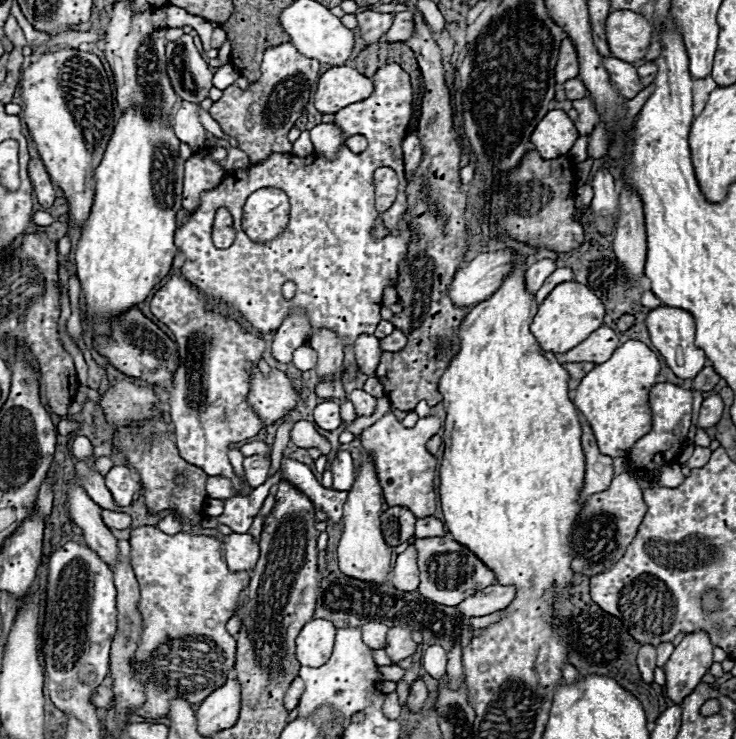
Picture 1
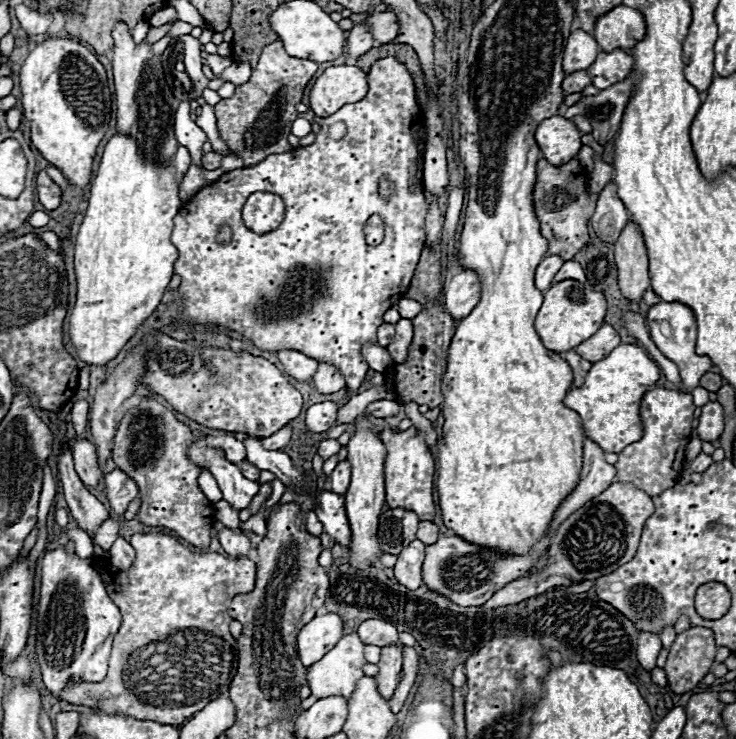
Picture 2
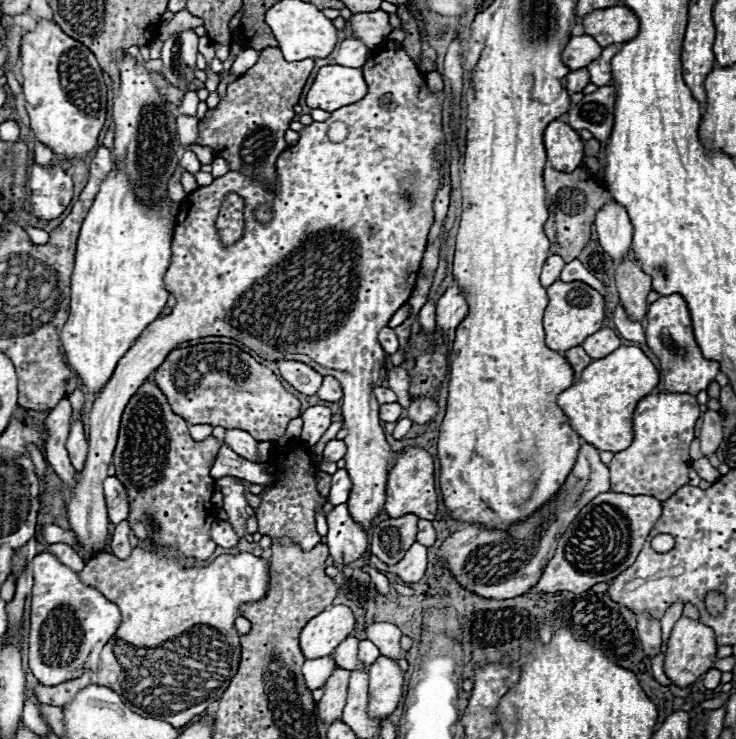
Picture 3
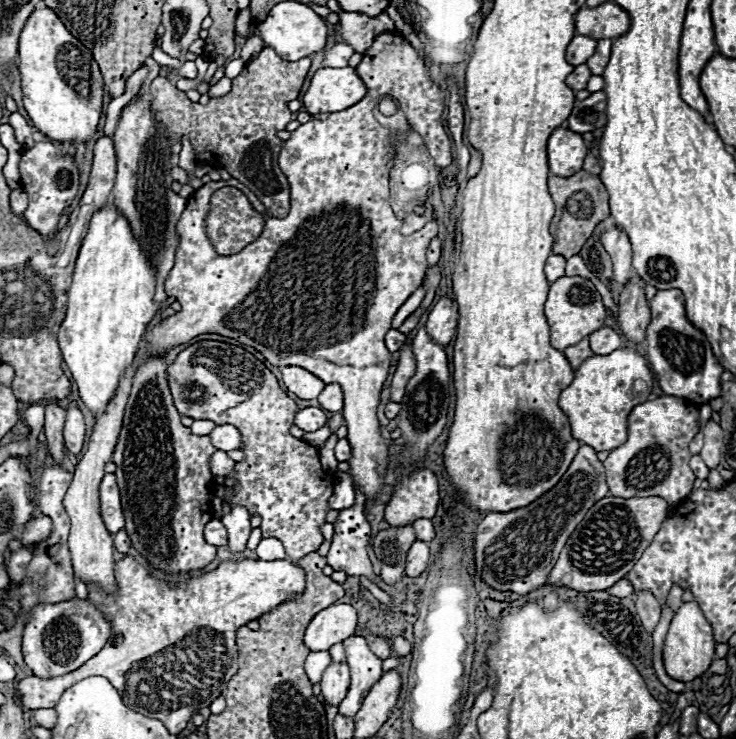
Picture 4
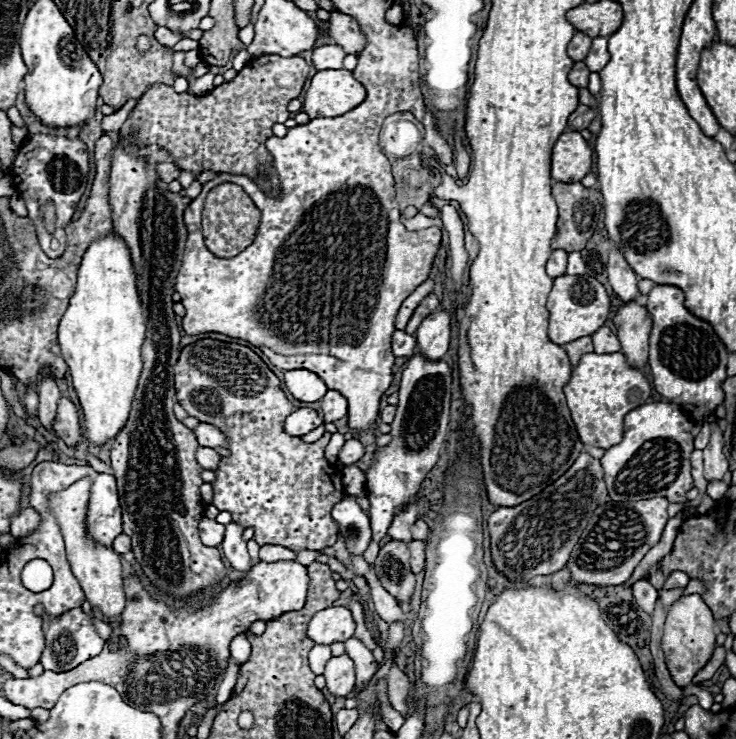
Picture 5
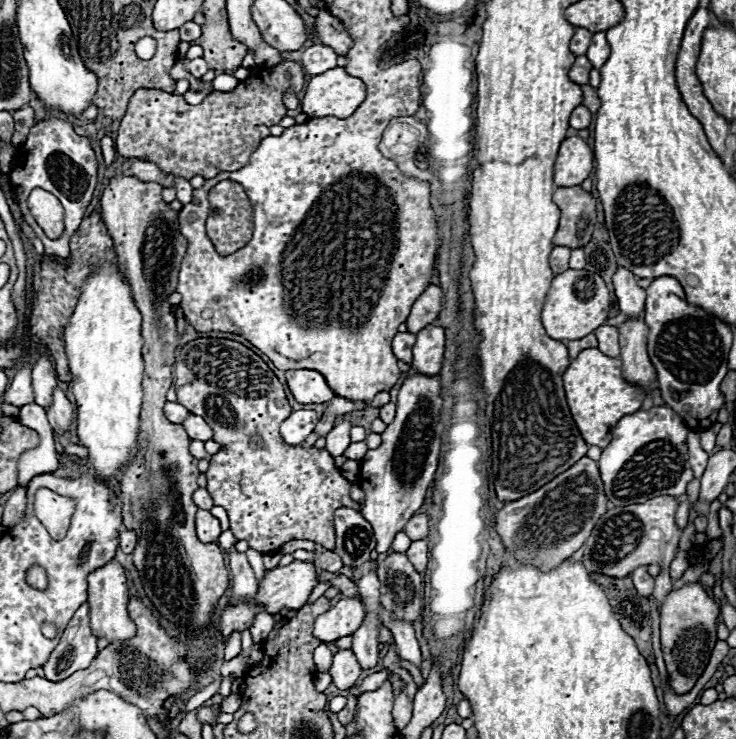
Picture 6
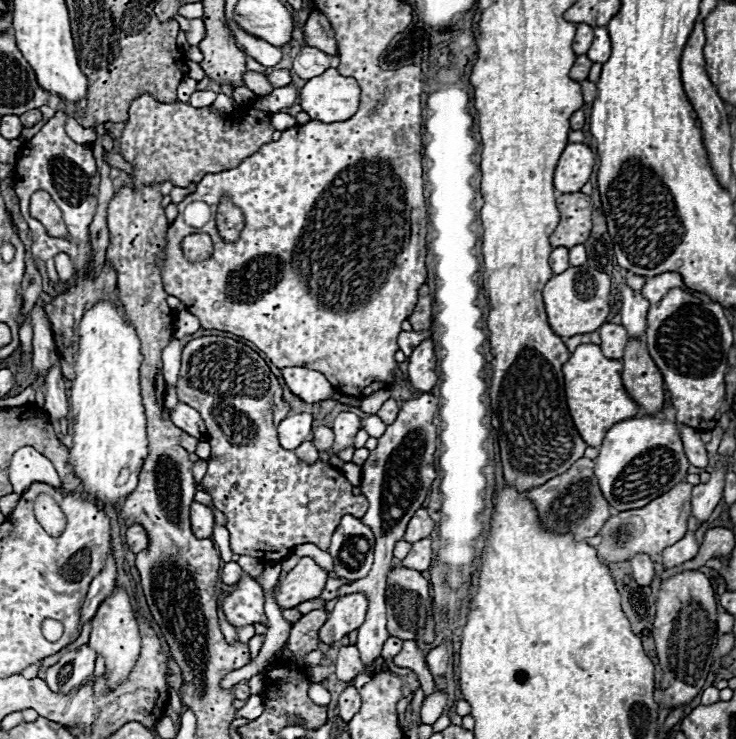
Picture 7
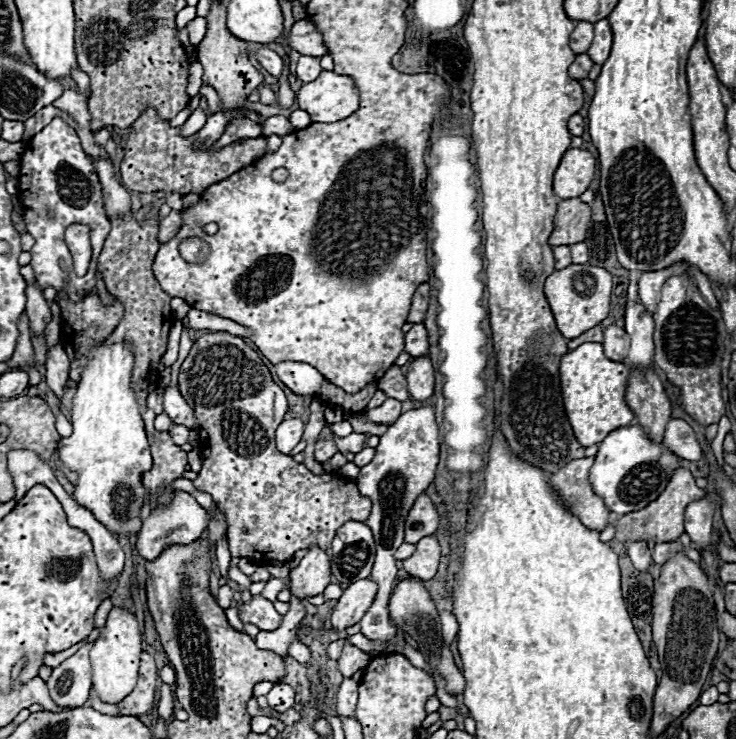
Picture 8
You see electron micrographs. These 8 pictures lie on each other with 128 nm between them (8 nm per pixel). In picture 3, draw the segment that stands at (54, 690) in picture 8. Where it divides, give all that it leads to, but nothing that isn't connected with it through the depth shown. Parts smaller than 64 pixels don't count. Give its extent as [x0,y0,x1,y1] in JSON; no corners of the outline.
[26,552,120,686]

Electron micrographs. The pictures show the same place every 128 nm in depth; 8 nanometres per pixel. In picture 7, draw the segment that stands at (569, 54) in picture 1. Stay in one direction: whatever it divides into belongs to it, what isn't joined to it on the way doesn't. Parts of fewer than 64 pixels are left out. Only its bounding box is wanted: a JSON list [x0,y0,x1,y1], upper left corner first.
[574,24,594,56]

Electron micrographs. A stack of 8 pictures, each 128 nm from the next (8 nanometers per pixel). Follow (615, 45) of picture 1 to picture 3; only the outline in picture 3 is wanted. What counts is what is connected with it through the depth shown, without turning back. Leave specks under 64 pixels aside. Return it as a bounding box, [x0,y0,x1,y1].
[582,6,638,46]

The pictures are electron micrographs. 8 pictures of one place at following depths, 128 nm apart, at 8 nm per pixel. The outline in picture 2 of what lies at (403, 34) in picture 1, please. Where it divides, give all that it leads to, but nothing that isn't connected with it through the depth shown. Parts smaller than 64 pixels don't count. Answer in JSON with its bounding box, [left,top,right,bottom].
[366,12,398,44]

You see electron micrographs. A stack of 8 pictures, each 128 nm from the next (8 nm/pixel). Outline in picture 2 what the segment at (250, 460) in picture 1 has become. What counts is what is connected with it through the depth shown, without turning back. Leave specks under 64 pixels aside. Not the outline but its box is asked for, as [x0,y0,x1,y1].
[236,460,260,482]

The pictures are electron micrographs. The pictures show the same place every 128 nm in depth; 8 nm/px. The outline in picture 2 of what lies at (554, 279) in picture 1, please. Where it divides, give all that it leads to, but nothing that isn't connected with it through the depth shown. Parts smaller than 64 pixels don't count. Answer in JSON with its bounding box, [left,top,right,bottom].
[552,260,586,284]

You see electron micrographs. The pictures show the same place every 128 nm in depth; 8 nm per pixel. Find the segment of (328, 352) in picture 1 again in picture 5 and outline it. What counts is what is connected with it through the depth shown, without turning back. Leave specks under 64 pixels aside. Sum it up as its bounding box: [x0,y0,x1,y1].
[320,390,348,424]

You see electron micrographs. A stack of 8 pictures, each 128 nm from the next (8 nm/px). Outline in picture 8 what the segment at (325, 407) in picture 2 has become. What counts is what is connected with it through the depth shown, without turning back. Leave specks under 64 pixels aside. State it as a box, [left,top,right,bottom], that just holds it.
[276,418,304,454]

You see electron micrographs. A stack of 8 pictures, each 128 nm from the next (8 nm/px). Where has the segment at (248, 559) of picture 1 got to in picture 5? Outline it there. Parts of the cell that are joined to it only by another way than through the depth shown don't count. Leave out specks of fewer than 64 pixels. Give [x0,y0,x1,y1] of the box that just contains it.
[198,516,224,546]

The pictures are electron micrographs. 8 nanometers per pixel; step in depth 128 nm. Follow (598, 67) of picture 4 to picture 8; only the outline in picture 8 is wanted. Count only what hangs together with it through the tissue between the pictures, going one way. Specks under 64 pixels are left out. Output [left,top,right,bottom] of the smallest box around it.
[586,18,612,64]

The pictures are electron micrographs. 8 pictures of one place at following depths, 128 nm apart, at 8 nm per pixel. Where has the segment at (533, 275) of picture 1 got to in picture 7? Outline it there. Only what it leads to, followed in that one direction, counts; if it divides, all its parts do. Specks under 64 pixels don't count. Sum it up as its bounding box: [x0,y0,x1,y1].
[550,246,570,274]

